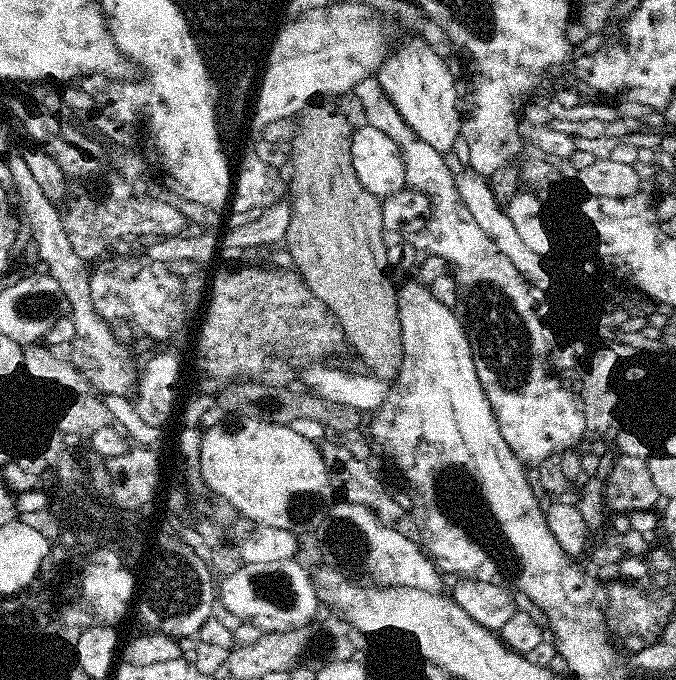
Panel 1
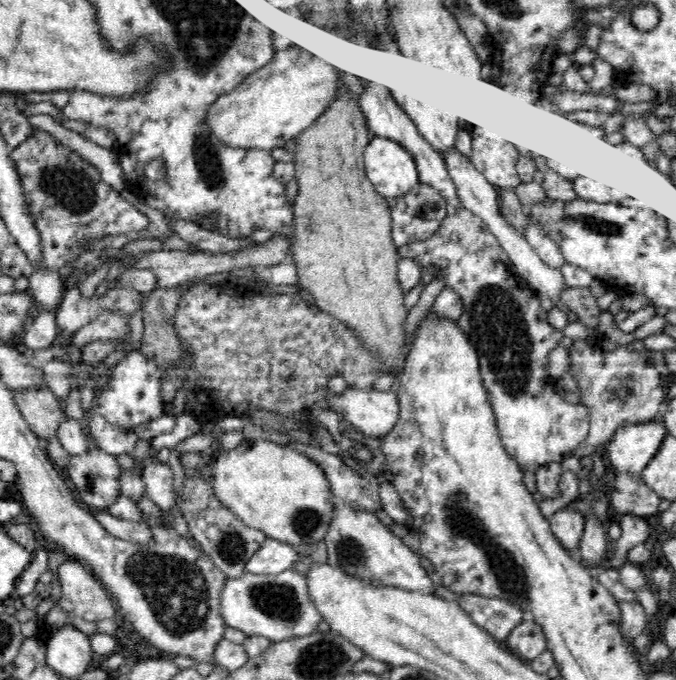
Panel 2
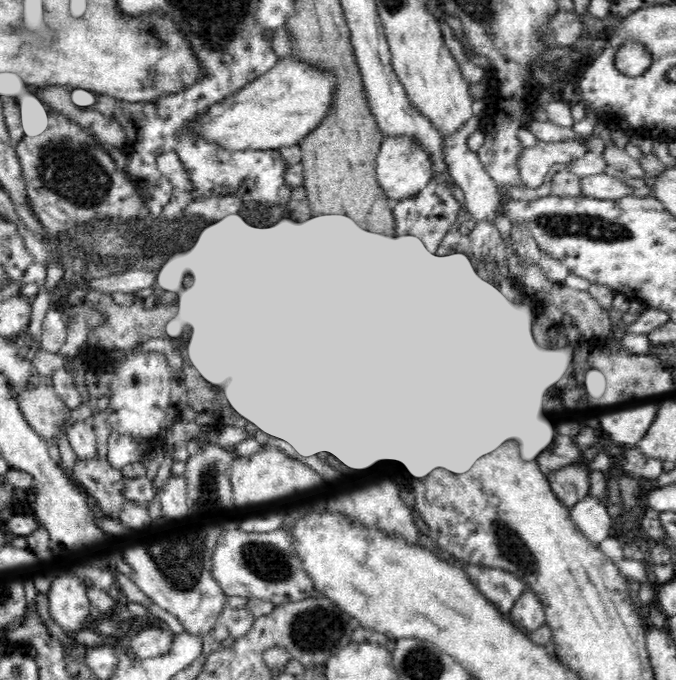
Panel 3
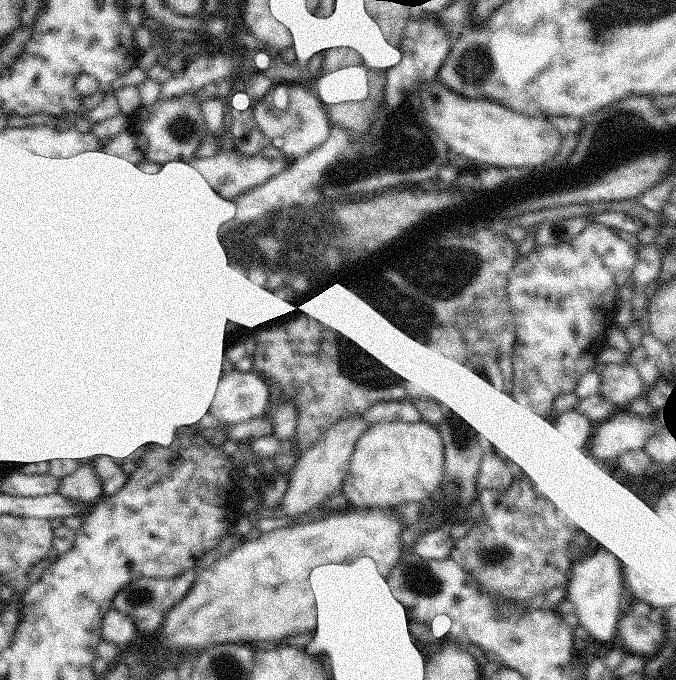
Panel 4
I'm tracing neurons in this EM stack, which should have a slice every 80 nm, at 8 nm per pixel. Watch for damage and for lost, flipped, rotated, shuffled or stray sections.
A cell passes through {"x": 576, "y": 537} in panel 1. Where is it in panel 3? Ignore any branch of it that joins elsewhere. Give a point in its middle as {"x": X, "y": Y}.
{"x": 577, "y": 475}

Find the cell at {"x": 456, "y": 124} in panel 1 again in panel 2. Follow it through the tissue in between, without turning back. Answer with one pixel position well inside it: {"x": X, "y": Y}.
{"x": 437, "y": 53}

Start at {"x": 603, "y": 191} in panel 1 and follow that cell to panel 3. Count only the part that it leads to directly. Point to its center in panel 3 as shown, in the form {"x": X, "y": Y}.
{"x": 603, "y": 186}

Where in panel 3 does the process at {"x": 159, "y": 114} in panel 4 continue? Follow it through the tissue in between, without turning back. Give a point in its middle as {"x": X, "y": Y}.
{"x": 534, "y": 163}

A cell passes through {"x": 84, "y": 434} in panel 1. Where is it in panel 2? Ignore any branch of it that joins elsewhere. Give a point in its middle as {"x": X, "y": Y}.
{"x": 41, "y": 408}

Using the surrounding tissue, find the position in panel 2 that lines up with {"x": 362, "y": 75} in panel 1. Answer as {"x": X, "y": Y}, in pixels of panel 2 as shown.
{"x": 374, "y": 92}

